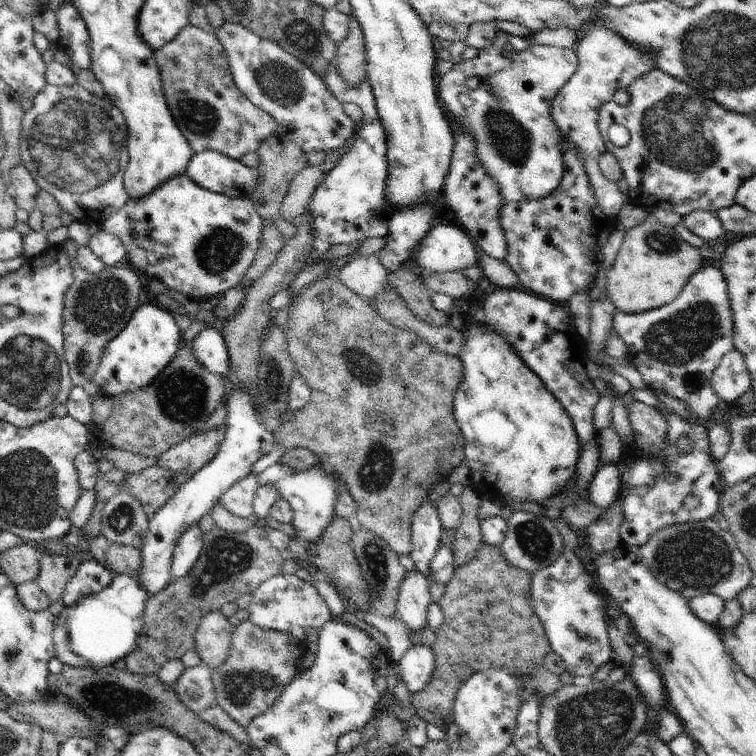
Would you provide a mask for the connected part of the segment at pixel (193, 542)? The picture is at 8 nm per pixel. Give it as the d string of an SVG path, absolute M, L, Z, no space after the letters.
M198 523L189 526L176 543L173 563L171 566L171 578L176 580L184 576L190 567L200 558L204 548L203 533Z

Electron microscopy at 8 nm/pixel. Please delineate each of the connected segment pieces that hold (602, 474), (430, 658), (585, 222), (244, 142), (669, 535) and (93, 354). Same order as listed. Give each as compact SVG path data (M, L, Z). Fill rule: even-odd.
M618 463L602 465L591 480L589 500L604 510L610 506L621 490L621 470Z
M412 645L398 662L402 678L410 694L416 694L429 680L435 669L435 654L431 646Z
M564 134L564 160L567 162L567 173L560 186L550 196L539 201L510 201L501 210L500 222L505 232L507 253L504 260L518 275L519 284L531 293L546 299L567 305L572 293L582 287L594 286L597 271L603 262L603 246L611 230L618 224L616 220L606 217L594 198L579 151Z
M189 24L168 44L156 49L154 56L174 122L196 154L218 151L239 161L278 130L276 119L250 102L236 86L227 54L217 36Z
M716 518L662 527L652 533L646 544L636 548L636 552L638 558L651 569L656 580L670 590L681 594L687 601L706 593L717 594L725 601L730 600L750 584L753 576L748 559L740 552L736 539L728 531L722 530Z
M67 239L64 246L71 259L74 275L72 286L63 298L64 365L73 386L82 387L92 380L104 347L120 334L140 306L138 295L145 288L146 282L127 262L104 267L103 271L92 274L77 263L77 244L72 239Z

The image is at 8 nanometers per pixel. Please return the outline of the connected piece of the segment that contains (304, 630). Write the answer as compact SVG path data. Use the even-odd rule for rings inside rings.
M294 574L273 576L262 582L253 593L247 607L251 612L249 619L265 629L289 632L304 644L315 641L320 629L333 618L316 587Z

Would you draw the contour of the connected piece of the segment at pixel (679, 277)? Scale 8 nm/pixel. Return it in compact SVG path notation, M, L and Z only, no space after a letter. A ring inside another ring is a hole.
M646 219L625 229L622 244L607 272L607 295L615 308L626 314L660 308L680 294L690 275L702 266L702 260L700 249L684 241L676 230Z

